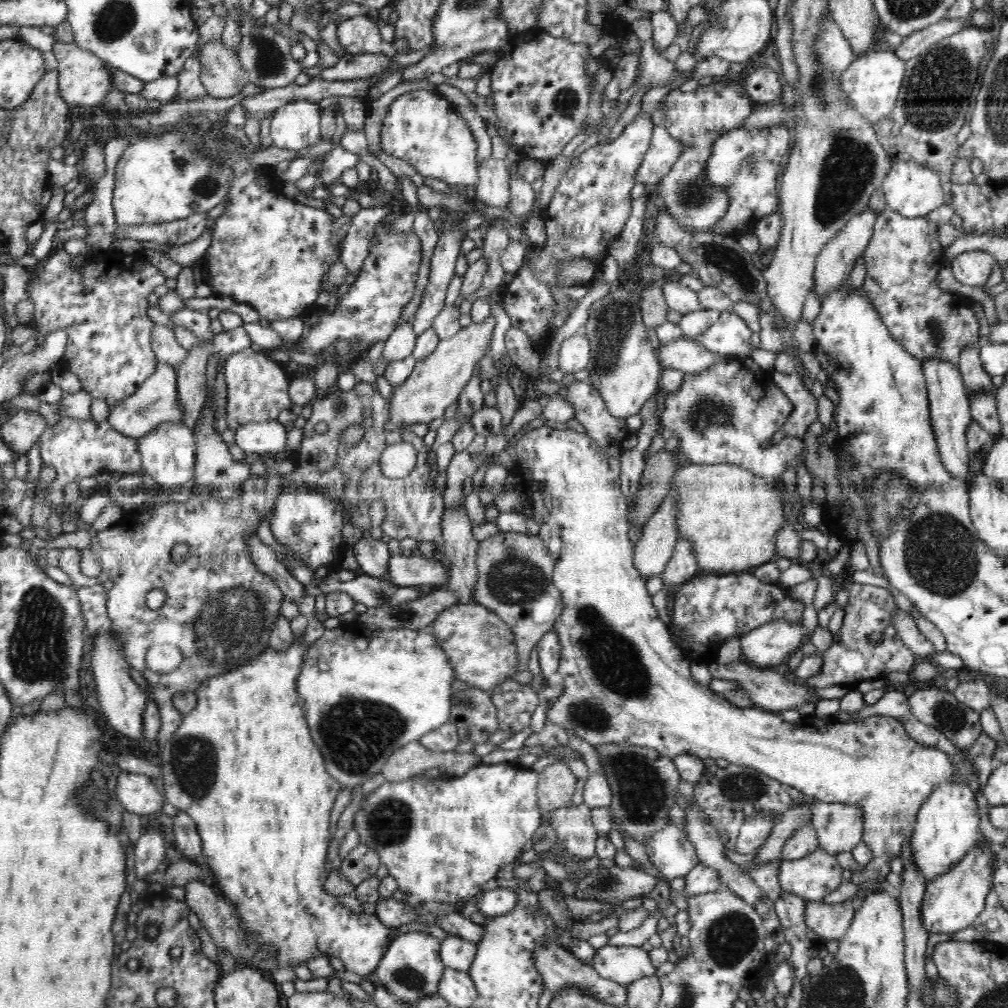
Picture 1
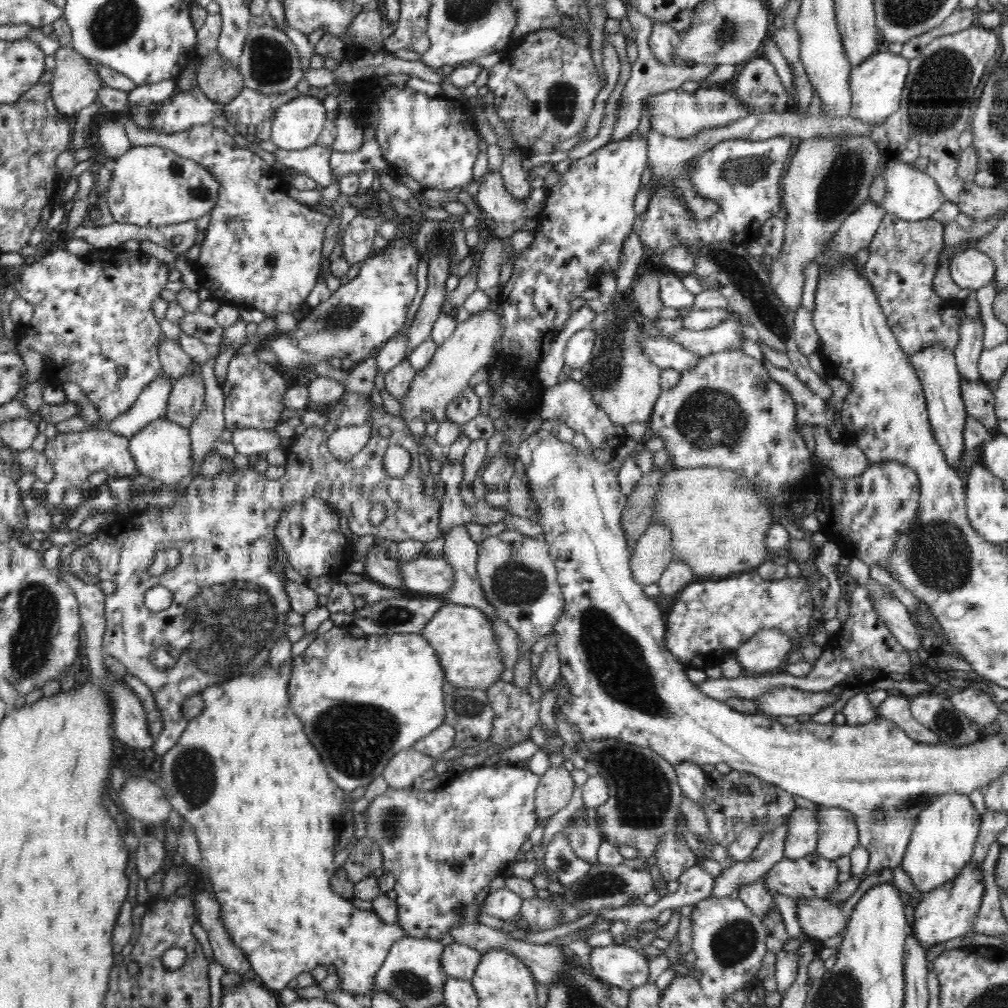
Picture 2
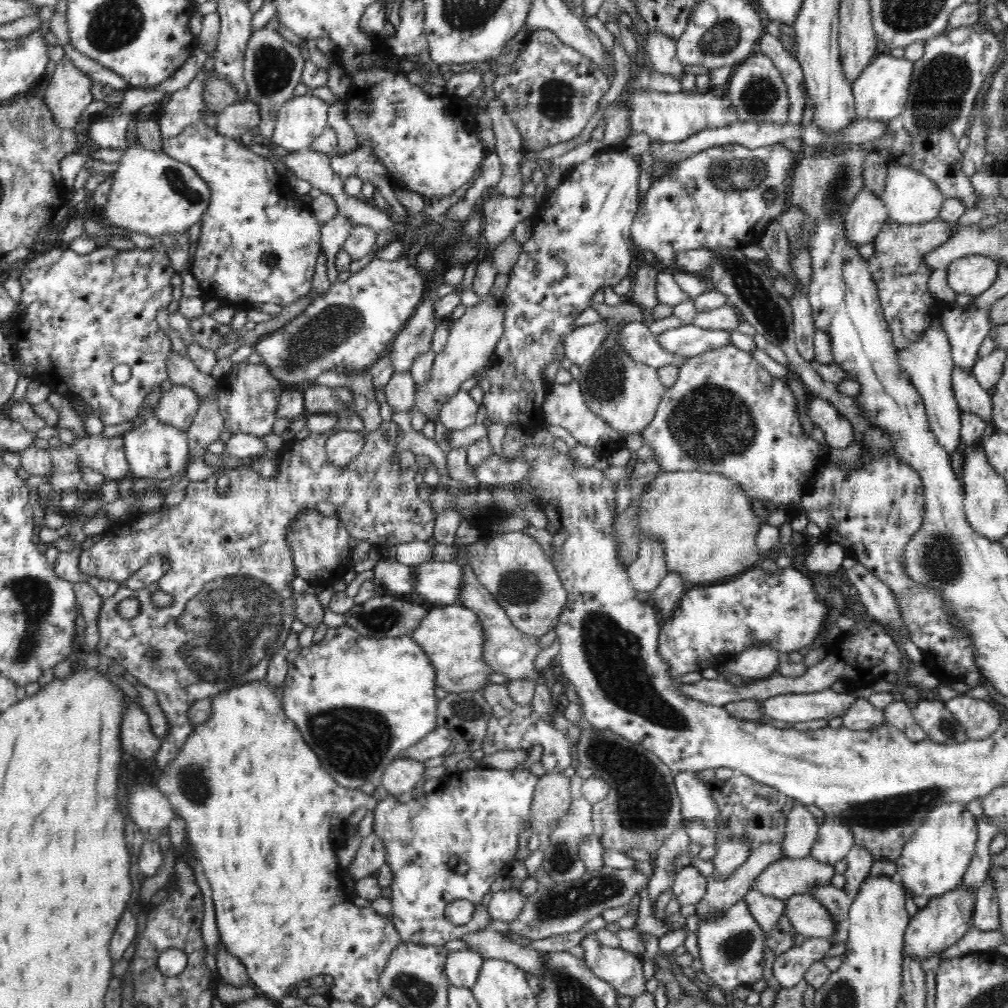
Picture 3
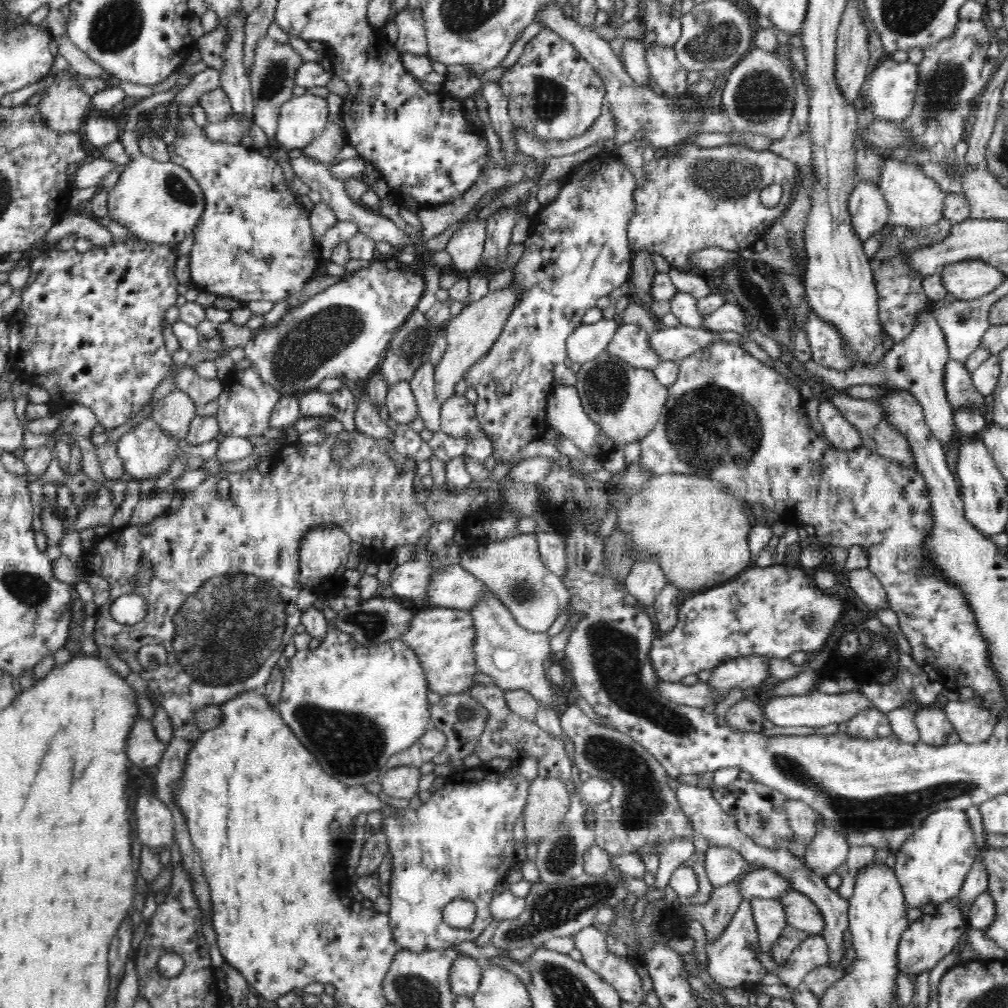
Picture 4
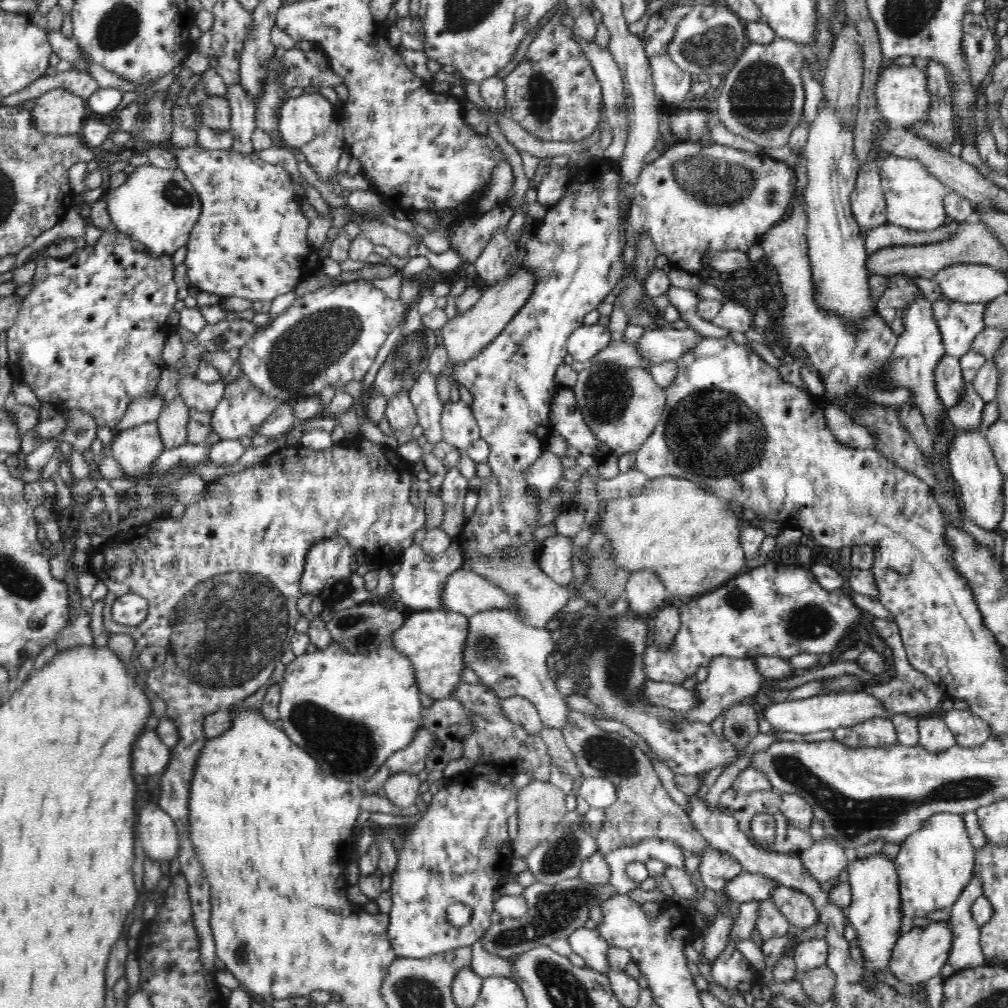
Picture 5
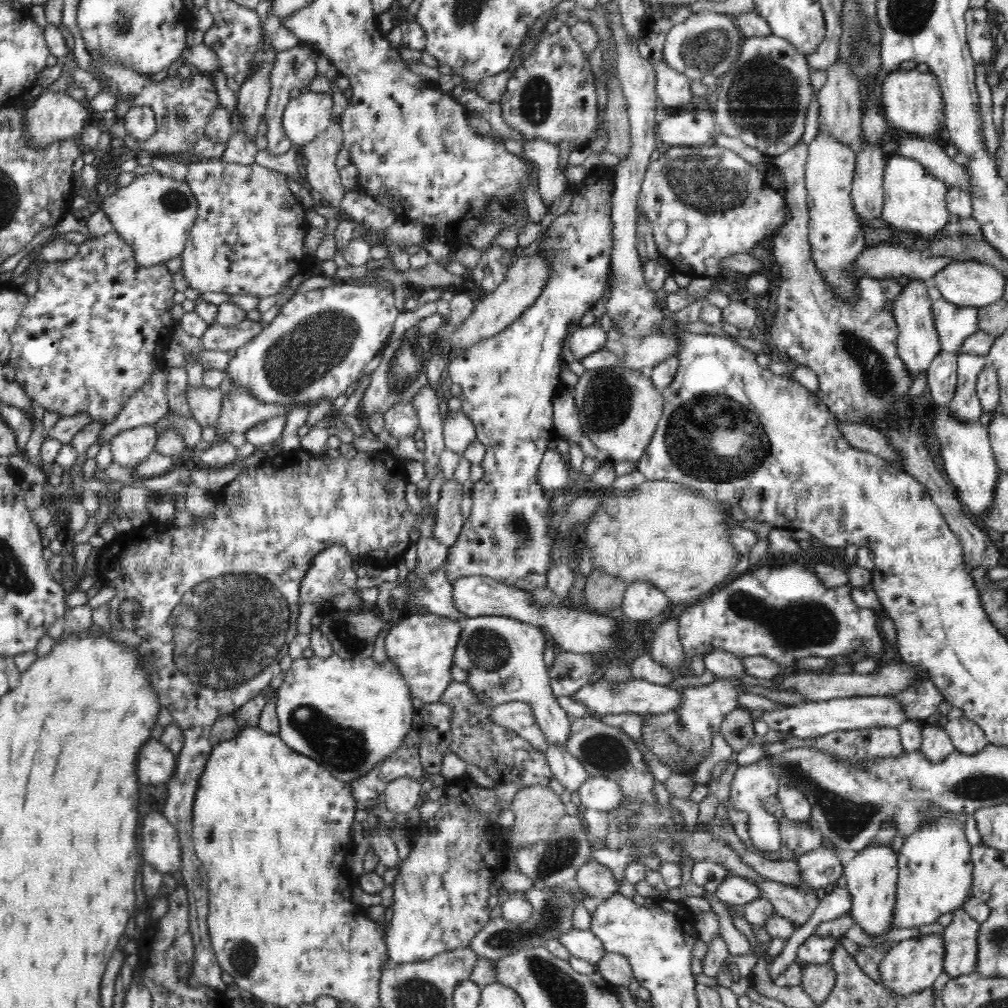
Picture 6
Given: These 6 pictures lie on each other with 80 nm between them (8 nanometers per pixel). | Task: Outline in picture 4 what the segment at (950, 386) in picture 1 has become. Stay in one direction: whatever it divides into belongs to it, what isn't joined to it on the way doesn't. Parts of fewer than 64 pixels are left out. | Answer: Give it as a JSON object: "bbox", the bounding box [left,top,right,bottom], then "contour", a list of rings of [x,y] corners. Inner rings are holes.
{"bbox":[804,308,954,443],"contour":[[[930,308],[924,309],[914,324],[914,332],[906,337],[904,342],[895,346],[884,356],[880,364],[872,368],[862,367],[854,371],[838,372],[826,369],[816,362],[810,360],[804,363],[804,370],[810,372],[815,378],[821,378],[836,390],[845,390],[847,387],[856,385],[868,385],[876,387],[890,387],[892,389],[902,389],[923,408],[925,423],[932,431],[932,434],[942,443],[950,441],[954,434],[954,408],[948,404],[946,399],[946,389],[944,389],[944,366],[950,360],[946,338],[933,317]]]}

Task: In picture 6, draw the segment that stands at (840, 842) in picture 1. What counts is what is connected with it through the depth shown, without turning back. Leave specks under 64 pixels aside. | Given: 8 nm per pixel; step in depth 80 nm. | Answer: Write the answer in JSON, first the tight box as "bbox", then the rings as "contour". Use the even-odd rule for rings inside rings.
{"bbox":[797,847,845,891],"contour":[[[826,847],[802,854],[797,862],[802,883],[812,891],[836,886],[845,870],[838,853]]]}

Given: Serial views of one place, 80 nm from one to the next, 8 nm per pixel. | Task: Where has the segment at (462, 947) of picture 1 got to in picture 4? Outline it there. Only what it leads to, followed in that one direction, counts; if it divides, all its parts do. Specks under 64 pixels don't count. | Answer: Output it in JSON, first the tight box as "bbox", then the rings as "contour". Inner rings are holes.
{"bbox":[450,955,482,998],"contour":[[[468,955],[458,956],[450,968],[450,984],[453,996],[473,998],[476,990],[478,990],[481,974],[482,968],[474,958]]]}

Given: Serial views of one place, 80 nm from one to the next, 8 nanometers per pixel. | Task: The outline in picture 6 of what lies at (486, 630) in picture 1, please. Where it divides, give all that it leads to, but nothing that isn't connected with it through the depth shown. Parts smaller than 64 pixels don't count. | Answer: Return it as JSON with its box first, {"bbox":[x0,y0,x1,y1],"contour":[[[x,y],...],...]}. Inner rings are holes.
{"bbox":[385,614,464,703],"contour":[[[413,614],[401,616],[385,636],[385,651],[389,660],[395,662],[408,690],[414,698],[424,703],[440,700],[440,696],[453,681],[451,668],[454,667],[453,654],[464,622],[450,620],[437,614]]]}

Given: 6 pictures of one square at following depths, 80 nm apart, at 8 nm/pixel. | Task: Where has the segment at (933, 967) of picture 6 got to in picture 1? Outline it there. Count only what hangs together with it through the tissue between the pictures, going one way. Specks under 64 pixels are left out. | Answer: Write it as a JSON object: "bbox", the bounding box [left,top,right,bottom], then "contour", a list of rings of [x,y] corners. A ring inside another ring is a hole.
{"bbox":[921,840,995,935],"contour":[[[988,840],[984,845],[977,842],[953,870],[928,883],[921,910],[924,931],[928,935],[958,933],[973,924],[984,908],[987,894],[993,888],[995,868],[992,844]]]}

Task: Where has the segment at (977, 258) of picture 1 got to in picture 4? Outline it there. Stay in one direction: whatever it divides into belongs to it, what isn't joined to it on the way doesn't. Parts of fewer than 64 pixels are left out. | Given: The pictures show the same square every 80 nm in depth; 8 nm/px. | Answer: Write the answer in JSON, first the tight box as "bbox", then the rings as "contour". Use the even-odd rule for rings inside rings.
{"bbox":[940,260,1003,300],"contour":[[[962,260],[946,265],[940,276],[947,292],[960,300],[982,298],[1002,286],[1003,272],[982,260]]]}

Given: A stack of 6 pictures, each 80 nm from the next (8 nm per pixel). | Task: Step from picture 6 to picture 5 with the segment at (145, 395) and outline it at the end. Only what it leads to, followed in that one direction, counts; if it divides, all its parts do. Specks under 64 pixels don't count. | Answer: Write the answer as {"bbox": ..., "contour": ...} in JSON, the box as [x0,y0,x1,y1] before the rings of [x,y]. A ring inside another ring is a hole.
{"bbox":[112,393,165,431],"contour":[[[156,393],[150,398],[136,398],[112,431],[123,431],[144,422],[157,422],[164,406],[165,398],[160,398]]]}

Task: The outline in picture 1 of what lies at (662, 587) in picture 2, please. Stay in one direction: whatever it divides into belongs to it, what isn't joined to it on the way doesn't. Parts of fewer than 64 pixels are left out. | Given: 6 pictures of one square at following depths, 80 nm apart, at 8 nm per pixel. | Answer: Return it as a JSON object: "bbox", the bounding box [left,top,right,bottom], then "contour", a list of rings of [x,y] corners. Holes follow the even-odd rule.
{"bbox":[662,538,700,594],"contour":[[[678,538],[674,546],[672,558],[662,571],[663,584],[669,586],[671,594],[688,580],[700,572],[697,567],[693,546],[689,540]]]}

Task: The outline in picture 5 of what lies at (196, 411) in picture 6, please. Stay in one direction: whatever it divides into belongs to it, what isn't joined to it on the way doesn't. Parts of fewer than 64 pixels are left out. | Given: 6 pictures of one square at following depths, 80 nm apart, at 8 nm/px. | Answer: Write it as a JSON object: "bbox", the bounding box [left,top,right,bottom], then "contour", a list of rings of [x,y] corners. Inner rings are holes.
{"bbox":[176,373,225,412],"contour":[[[184,373],[184,379],[180,380],[176,387],[176,393],[180,394],[182,401],[189,408],[198,412],[214,412],[220,400],[225,394],[225,384],[219,381],[205,384],[192,374]]]}

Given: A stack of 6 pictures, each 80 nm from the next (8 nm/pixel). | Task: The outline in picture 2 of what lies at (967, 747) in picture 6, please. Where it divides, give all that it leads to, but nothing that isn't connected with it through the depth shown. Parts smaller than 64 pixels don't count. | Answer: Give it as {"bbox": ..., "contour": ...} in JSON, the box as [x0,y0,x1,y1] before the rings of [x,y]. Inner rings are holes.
{"bbox":[949,689,998,736],"contour":[[[966,689],[949,697],[951,703],[968,720],[973,720],[978,727],[981,736],[984,736],[984,728],[996,722],[998,718],[998,704],[988,694],[980,689]]]}

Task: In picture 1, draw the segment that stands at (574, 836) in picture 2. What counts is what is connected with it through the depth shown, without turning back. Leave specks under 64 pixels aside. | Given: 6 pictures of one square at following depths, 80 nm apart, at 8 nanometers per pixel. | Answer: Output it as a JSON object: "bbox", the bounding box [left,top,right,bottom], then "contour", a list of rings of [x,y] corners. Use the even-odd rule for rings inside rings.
{"bbox":[546,803,599,860],"contour":[[[583,803],[580,806],[565,805],[546,814],[550,825],[556,830],[557,842],[581,860],[590,859],[596,853],[599,836],[592,823],[591,811]]]}

